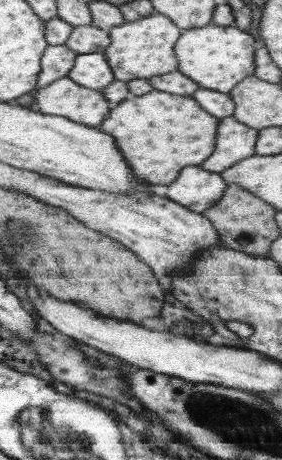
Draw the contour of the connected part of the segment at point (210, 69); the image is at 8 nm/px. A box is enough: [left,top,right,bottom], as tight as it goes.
[176,23,258,93]

